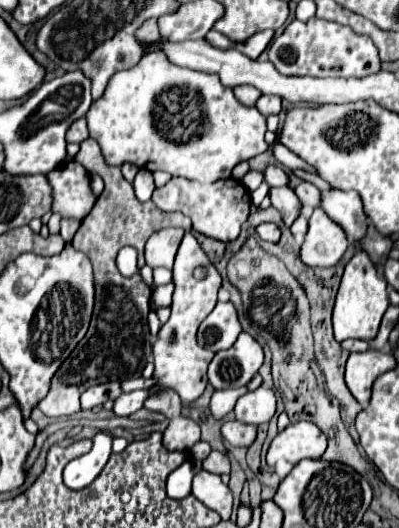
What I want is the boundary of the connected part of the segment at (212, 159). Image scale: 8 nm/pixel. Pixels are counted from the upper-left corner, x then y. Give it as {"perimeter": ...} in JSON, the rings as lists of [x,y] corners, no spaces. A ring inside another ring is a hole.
{"perimeter":[[[162,53],[144,55],[132,69],[118,71],[110,79],[104,95],[92,103],[86,119],[90,137],[98,141],[110,167],[134,163],[140,169],[160,169],[200,183],[230,179],[232,169],[238,163],[248,161],[268,149],[264,141],[266,117],[258,113],[256,107],[244,107],[234,97],[232,89],[220,83],[218,75],[178,67]],[[154,107],[160,129],[156,125]],[[198,109],[200,119],[192,121],[192,117],[198,115]]]}

